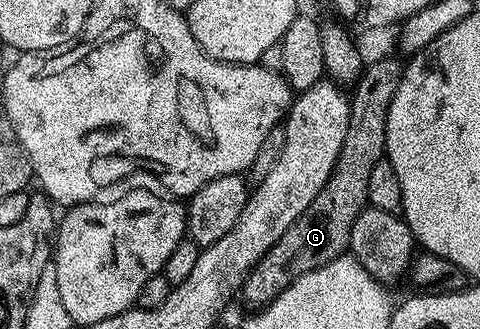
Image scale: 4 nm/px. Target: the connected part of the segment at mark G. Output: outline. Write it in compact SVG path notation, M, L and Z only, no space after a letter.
M382 57L371 65L369 62L358 80L353 82L354 93L349 94L348 132L344 134L336 167L332 175L328 175L328 183L324 183L320 195L312 199L312 203L296 218L292 227L280 235L278 242L246 276L240 297L247 305L247 310L265 309L297 277L324 267L349 250L352 223L356 223L356 215L360 215L368 205L368 178L372 175L372 167L376 167L376 163L383 161L386 155L388 107L392 105L398 90L403 68L401 60L398 62L394 57Z

